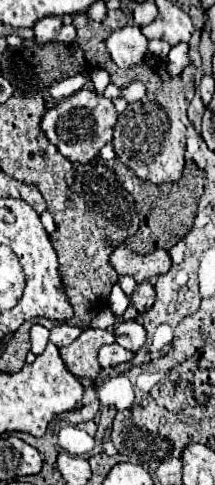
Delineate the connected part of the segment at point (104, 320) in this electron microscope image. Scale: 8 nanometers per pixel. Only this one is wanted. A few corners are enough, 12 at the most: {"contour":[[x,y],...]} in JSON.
{"contour":[[111,309],[101,311],[91,327],[109,329],[119,319]]}

